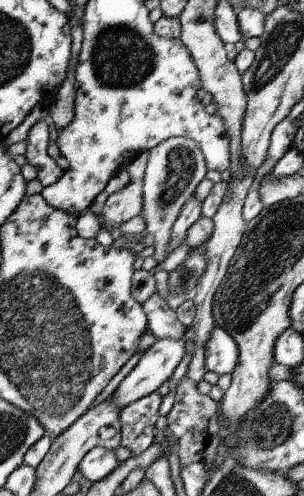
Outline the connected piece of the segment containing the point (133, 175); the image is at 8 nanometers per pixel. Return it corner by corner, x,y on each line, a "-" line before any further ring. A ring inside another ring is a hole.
142,151
127,167
130,183
126,183
120,191
112,193
106,200
100,216
113,225
121,225
125,221
142,214
143,185
149,151

